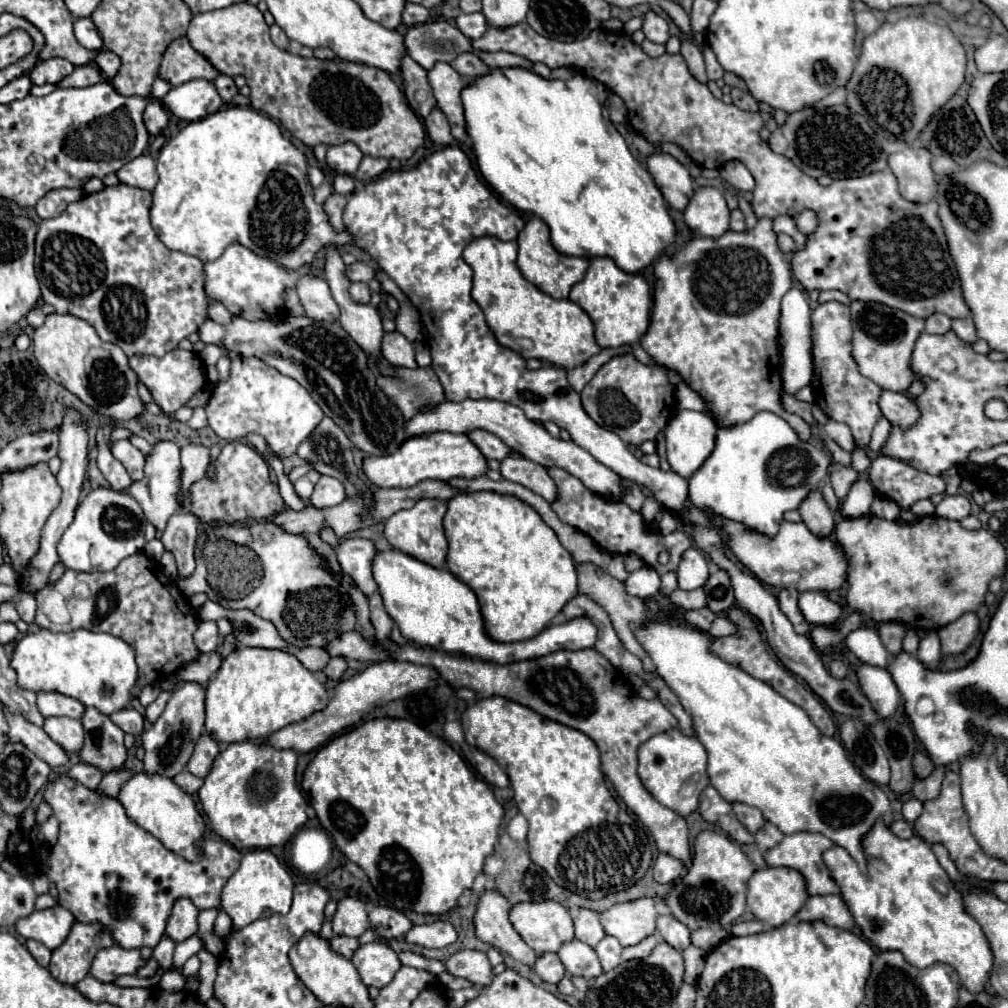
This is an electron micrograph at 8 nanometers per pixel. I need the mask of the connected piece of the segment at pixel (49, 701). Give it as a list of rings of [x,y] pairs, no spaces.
[[[37,692],[37,708],[43,714],[43,718],[49,716],[69,716],[69,718],[81,718],[85,706],[59,692]]]

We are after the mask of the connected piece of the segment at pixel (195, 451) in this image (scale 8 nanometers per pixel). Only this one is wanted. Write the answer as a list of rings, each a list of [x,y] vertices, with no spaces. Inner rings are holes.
[[[187,444],[181,450],[181,464],[183,464],[183,490],[191,492],[191,484],[203,478],[207,464],[209,464],[209,448],[199,444]]]

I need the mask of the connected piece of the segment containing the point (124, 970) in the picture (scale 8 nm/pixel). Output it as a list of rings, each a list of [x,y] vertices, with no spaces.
[[[117,944],[111,948],[103,948],[95,954],[89,974],[101,982],[113,982],[123,974],[137,974],[137,970],[145,966],[139,950],[123,950]]]

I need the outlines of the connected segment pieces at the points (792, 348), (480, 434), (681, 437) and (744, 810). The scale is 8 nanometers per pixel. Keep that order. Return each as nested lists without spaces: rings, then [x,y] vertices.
[[[793,286],[781,300],[781,320],[779,320],[779,340],[783,340],[783,392],[795,394],[807,386],[813,378],[811,360],[811,308],[801,286]]]
[[[481,428],[467,432],[467,438],[481,450],[481,454],[485,458],[493,458],[493,460],[503,460],[505,456],[509,456],[509,448],[507,444],[503,444],[495,434],[491,432],[483,432]]]
[[[677,410],[665,428],[667,460],[671,468],[689,478],[713,452],[717,424],[701,412]]]
[[[733,804],[733,812],[735,812],[737,820],[739,820],[751,834],[755,834],[755,832],[765,824],[761,812],[759,812],[757,808],[747,806],[747,804]]]

